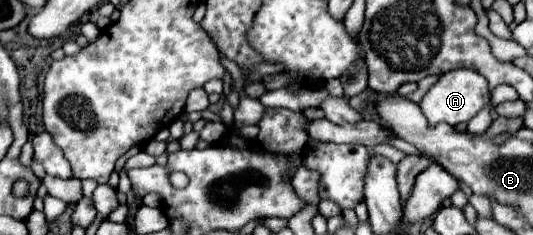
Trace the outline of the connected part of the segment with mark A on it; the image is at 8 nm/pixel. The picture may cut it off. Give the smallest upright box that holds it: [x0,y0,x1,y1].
[420,68,490,126]

